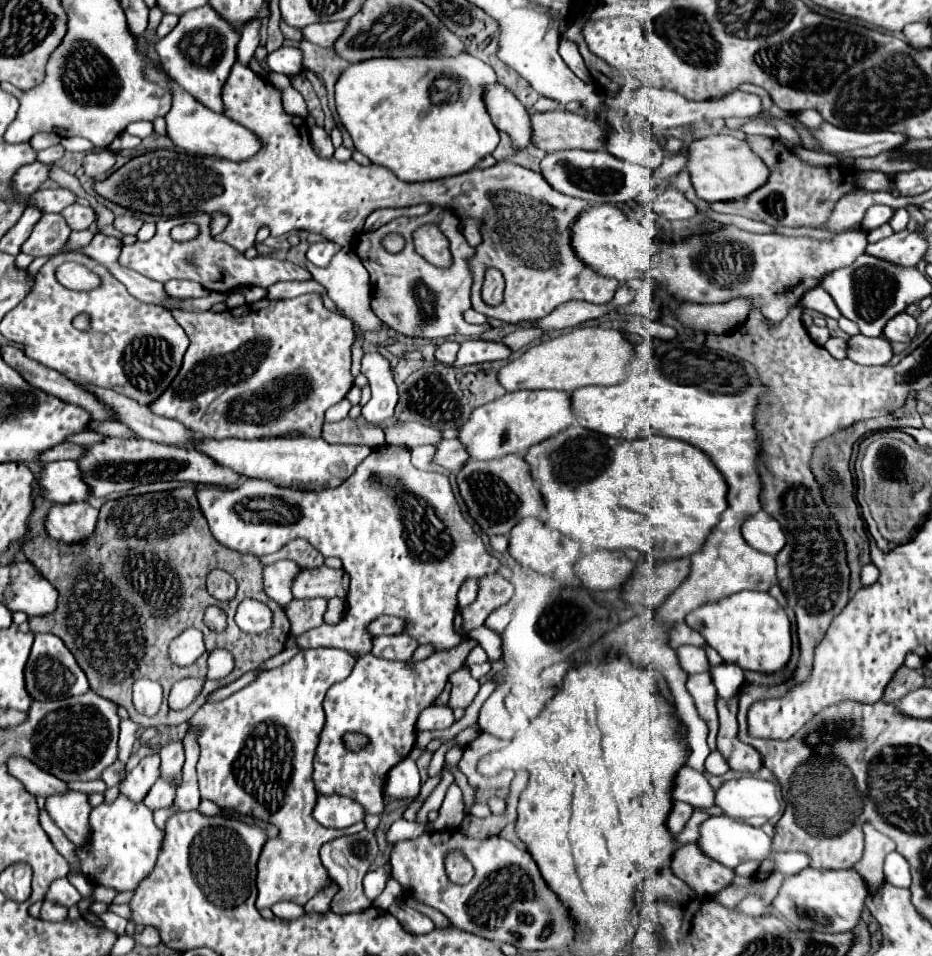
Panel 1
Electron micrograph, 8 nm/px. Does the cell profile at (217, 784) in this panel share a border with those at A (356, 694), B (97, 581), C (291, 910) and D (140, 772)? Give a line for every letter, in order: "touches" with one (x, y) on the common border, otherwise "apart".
A: touches (323, 726)
B: touches (195, 711)
C: touches (288, 901)
D: apart

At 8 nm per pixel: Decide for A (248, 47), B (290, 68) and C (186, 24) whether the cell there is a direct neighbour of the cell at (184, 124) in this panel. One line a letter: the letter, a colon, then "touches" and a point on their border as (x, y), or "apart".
A: apart
B: apart
C: touches (192, 95)

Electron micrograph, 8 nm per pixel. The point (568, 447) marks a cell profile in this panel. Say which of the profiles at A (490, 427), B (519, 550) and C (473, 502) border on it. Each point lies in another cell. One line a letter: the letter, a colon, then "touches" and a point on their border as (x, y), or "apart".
A: touches (544, 440)
B: touches (561, 533)
C: touches (529, 471)

